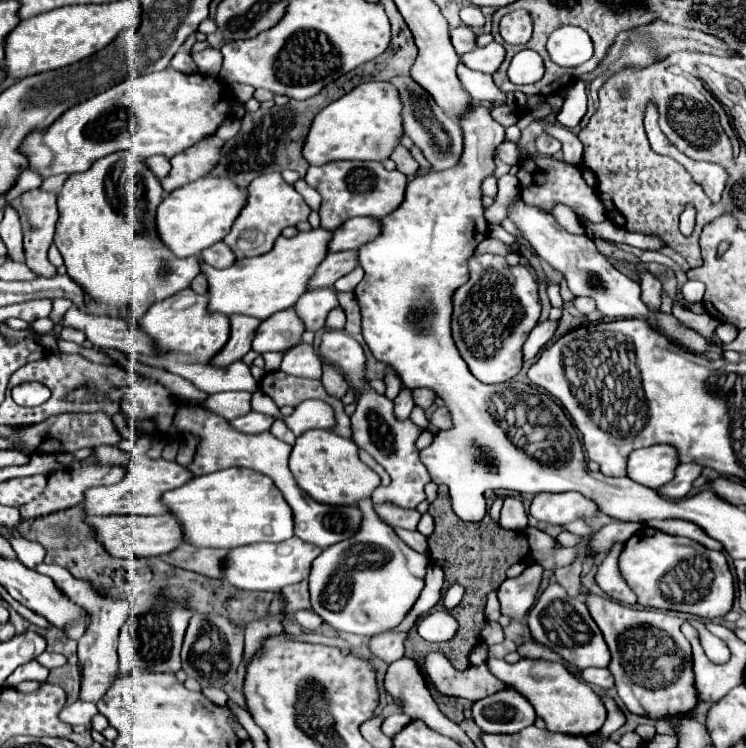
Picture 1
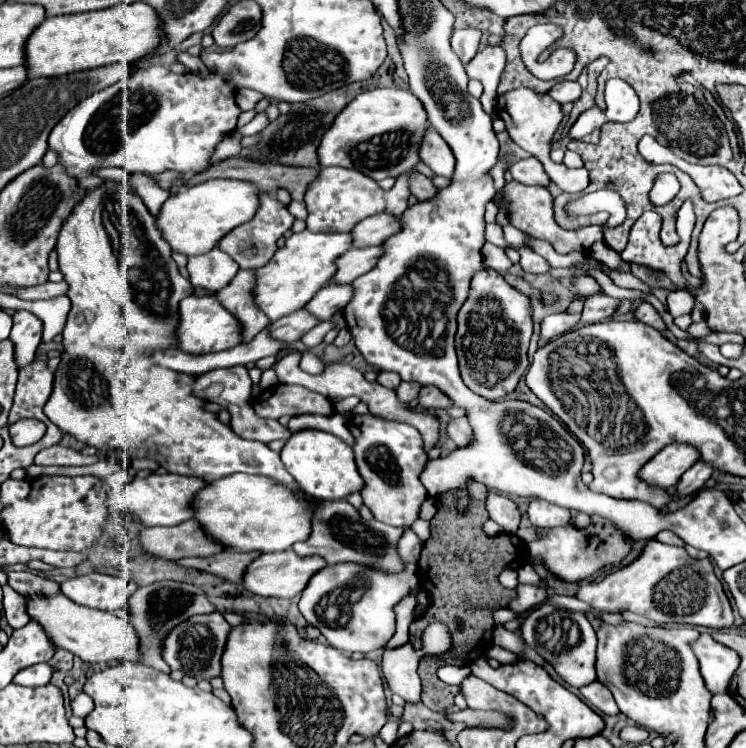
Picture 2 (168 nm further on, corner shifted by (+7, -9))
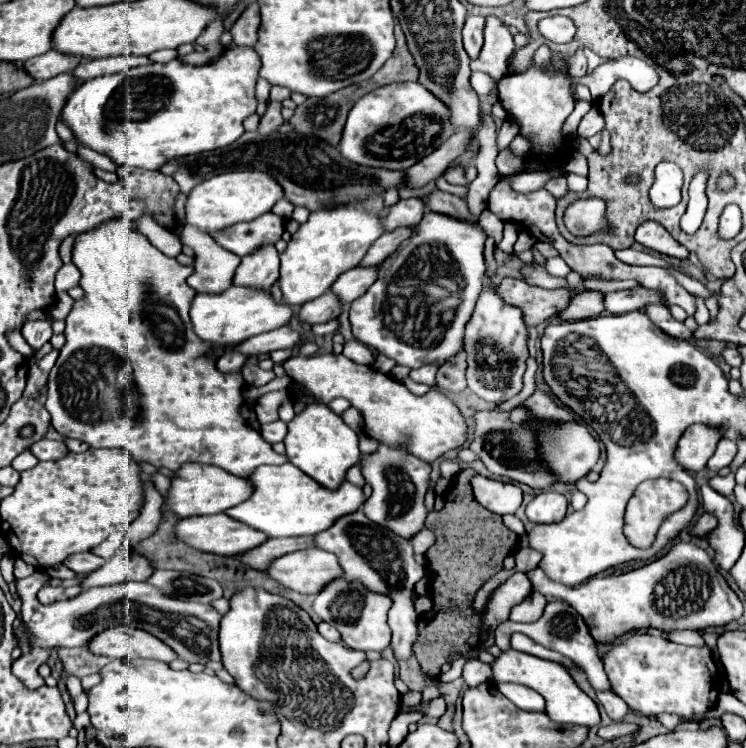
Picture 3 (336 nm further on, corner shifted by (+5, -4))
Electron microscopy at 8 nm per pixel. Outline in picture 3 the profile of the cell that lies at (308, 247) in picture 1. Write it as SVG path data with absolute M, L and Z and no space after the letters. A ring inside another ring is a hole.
M348 206L312 212L308 222L292 234L288 248L280 254L278 284L284 294L284 302L288 306L302 306L304 302L322 296L342 272L354 268L364 258L372 240L382 234L384 228L376 214L366 214Z

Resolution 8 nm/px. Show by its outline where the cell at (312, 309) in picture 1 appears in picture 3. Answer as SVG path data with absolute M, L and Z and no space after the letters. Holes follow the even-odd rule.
M356 266L356 268L340 274L336 278L336 282L330 286L330 292L336 294L342 304L350 304L352 300L360 298L368 290L372 280L376 280L376 266L372 266L372 268Z

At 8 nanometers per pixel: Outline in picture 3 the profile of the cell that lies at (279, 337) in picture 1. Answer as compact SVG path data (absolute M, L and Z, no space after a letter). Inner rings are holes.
M332 292L322 294L320 298L306 302L300 306L298 312L298 322L306 322L306 324L320 324L320 322L328 322L332 318L338 318L342 312L342 304L338 302L338 298Z

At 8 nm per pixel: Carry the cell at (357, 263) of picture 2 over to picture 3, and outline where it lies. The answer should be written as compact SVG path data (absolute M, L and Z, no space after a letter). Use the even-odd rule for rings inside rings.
M398 228L394 232L386 232L382 234L374 244L372 248L366 252L366 256L362 258L362 262L358 266L376 266L380 264L384 258L388 258L408 236L412 234L412 228Z

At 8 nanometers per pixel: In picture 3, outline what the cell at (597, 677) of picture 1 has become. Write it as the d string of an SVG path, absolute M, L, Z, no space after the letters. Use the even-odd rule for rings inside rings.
M612 690L596 692L596 696L598 696L600 704L604 706L606 714L608 714L614 722L620 722L620 720L626 716L626 712L630 710L630 708L628 708L628 704L626 704L626 702L624 702L616 692L612 692Z

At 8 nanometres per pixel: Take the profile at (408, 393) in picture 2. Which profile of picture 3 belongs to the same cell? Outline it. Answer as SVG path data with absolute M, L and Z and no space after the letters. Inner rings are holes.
M426 364L424 368L416 368L410 372L410 380L420 382L420 384L428 384L434 386L434 374L436 374L438 366L436 364Z

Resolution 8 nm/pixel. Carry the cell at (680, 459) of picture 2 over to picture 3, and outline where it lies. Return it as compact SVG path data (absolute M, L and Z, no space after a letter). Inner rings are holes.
M694 424L680 436L674 458L684 470L700 472L706 468L706 462L716 450L716 444L720 438L722 434L718 430Z

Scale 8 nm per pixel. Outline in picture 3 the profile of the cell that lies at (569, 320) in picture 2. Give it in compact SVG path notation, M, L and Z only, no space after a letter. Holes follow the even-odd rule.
M584 292L576 294L570 304L564 308L564 312L558 314L562 322L576 322L576 320L586 320L586 318L598 318L604 308L600 308L600 296L602 292Z

